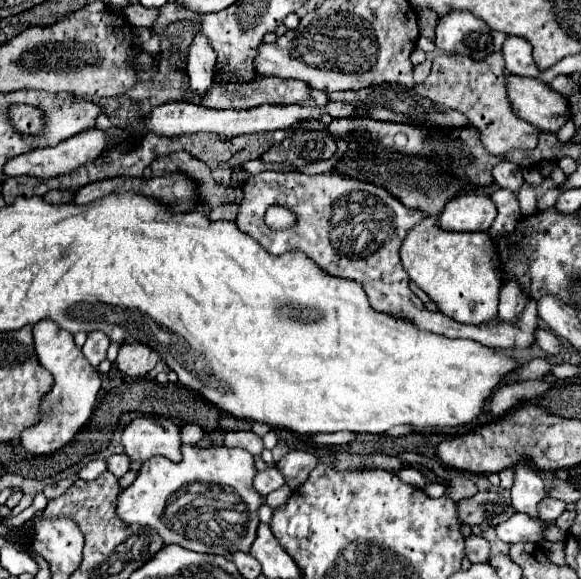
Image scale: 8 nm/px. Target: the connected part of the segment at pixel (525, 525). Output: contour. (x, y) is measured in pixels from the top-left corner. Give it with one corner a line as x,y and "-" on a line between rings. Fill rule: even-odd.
515,513
511,519
507,519
505,523
499,523
495,527
497,537
505,543
535,543
535,545
545,545
545,537
543,537
543,529
547,525
535,521
535,519
527,519
527,515
523,513

